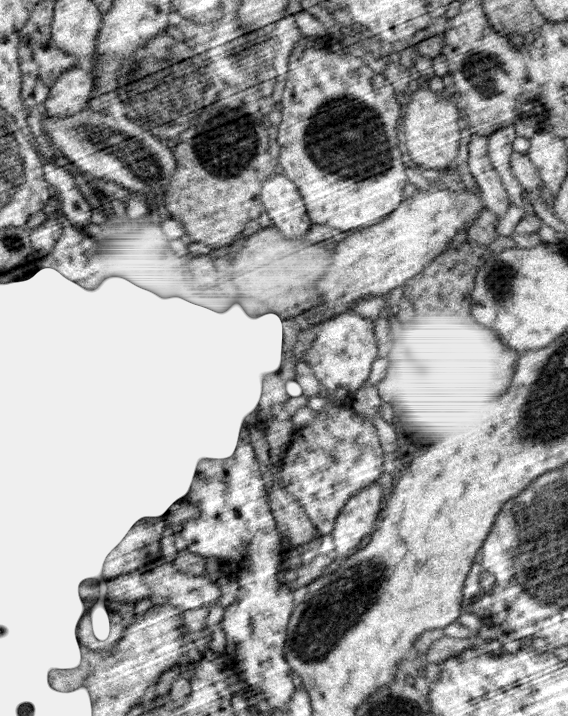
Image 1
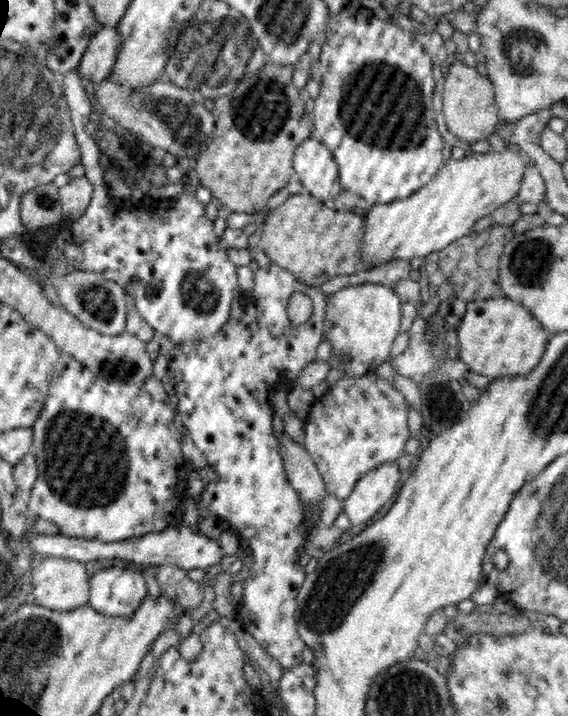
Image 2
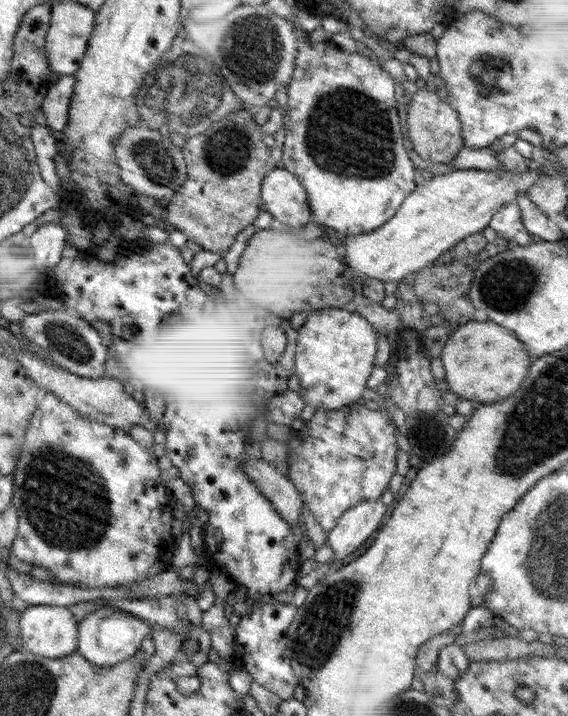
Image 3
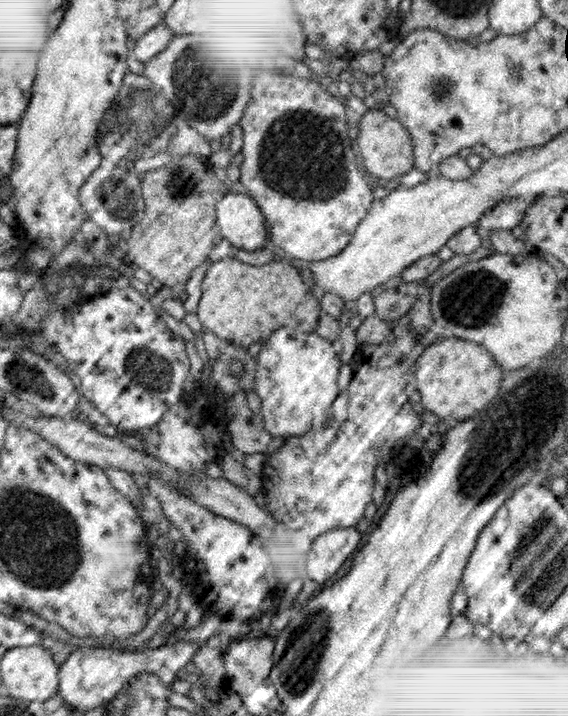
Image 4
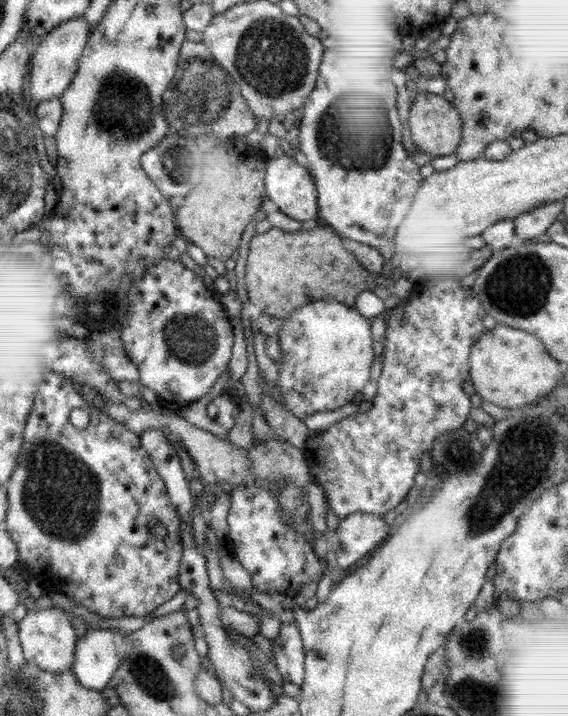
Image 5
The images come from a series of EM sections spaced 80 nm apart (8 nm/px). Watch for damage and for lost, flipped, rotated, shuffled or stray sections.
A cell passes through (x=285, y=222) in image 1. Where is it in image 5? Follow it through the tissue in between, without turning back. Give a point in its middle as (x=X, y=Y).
(x=292, y=187)

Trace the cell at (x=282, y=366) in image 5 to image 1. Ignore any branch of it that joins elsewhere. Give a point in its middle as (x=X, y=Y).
(x=344, y=348)

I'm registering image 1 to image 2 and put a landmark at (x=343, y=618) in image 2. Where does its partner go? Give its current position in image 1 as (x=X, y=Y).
(x=333, y=649)

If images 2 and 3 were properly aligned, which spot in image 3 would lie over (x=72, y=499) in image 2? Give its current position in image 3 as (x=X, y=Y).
(x=57, y=543)

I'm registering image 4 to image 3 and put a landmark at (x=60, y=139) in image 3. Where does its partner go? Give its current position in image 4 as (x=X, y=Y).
(x=12, y=180)

